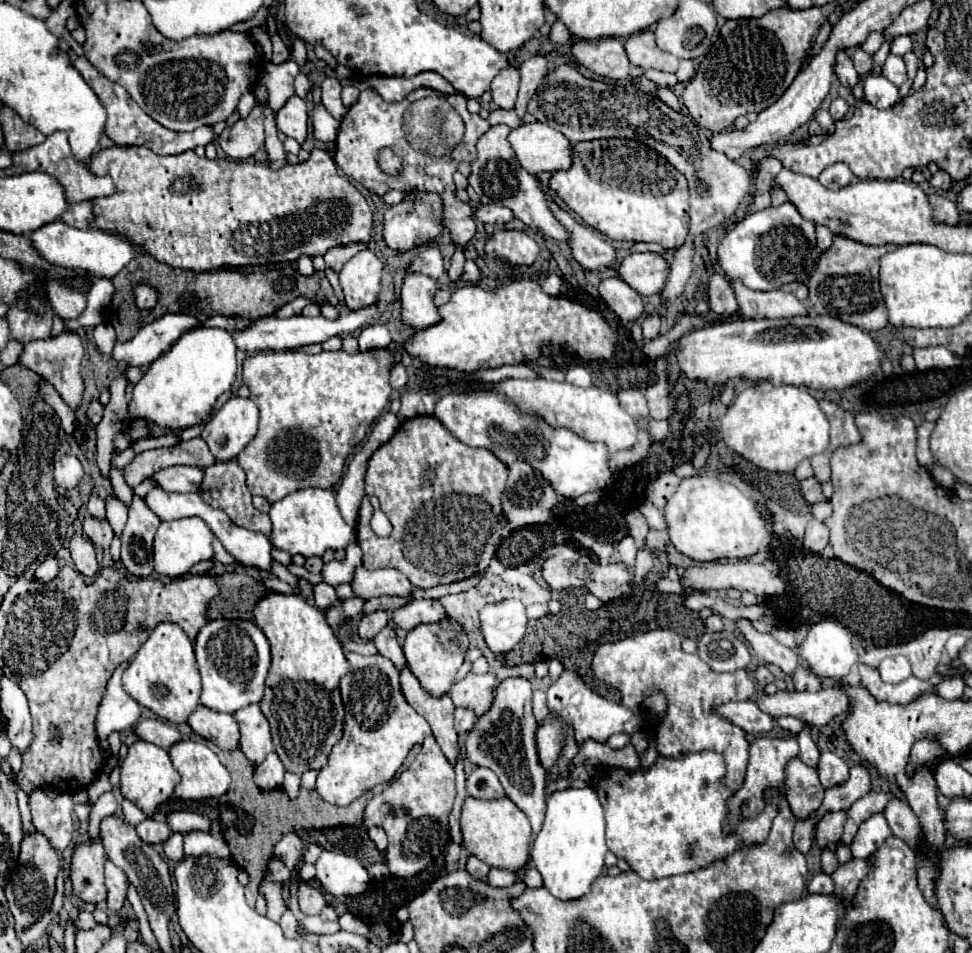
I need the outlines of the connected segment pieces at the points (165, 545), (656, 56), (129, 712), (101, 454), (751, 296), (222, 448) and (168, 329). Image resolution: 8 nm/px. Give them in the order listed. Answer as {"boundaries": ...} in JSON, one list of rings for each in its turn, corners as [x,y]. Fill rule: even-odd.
{"boundaries":[[[[185,517],[177,521],[163,521],[157,529],[155,535],[155,547],[153,547],[153,557],[155,557],[155,571],[159,575],[167,577],[179,577],[189,573],[189,569],[203,561],[203,559],[213,559],[213,539],[215,533],[207,523],[199,517]]],[[[641,31],[641,33],[629,35],[625,39],[625,51],[631,65],[643,67],[643,69],[659,69],[659,71],[675,73],[679,67],[679,59],[675,55],[665,53],[655,45],[653,31]]],[[[121,663],[115,669],[113,677],[109,679],[109,685],[97,715],[99,739],[107,739],[107,735],[113,731],[121,733],[125,729],[131,729],[139,721],[141,705],[121,689],[121,675],[125,669],[127,669],[127,663]]],[[[125,371],[111,381],[111,401],[105,405],[105,415],[97,425],[97,467],[105,479],[109,479],[111,457],[113,457],[113,437],[125,427],[129,421],[125,389],[129,379]]],[[[739,279],[731,281],[731,287],[735,291],[739,309],[749,319],[789,319],[797,315],[807,315],[805,305],[793,295],[785,291],[753,291],[747,289]],[[755,315],[755,317],[753,317]]],[[[233,395],[205,425],[201,437],[217,461],[235,459],[257,435],[259,409],[251,399]]],[[[167,313],[161,319],[143,325],[133,339],[115,343],[113,357],[129,367],[147,367],[165,349],[169,349],[179,339],[179,335],[203,325],[205,321],[205,315]]]]}

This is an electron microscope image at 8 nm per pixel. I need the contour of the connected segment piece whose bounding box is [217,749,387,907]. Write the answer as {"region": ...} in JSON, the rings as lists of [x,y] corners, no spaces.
{"region":[[[219,749],[217,755],[219,755],[221,763],[227,767],[227,771],[231,773],[231,787],[223,795],[223,801],[227,801],[227,803],[223,803],[219,817],[225,821],[223,835],[225,835],[225,841],[227,841],[229,849],[231,849],[233,861],[239,867],[243,867],[249,875],[250,883],[245,888],[245,896],[250,907],[255,907],[258,897],[258,885],[263,880],[267,863],[273,855],[273,845],[285,833],[297,831],[297,829],[311,829],[311,827],[313,829],[325,829],[325,827],[337,827],[337,825],[357,825],[357,823],[363,821],[363,809],[365,809],[367,801],[387,787],[387,784],[376,785],[371,791],[367,791],[363,797],[355,799],[347,807],[331,805],[331,803],[323,801],[315,789],[307,791],[303,787],[299,789],[297,799],[289,799],[285,789],[273,789],[273,791],[265,793],[255,785],[255,781],[253,781],[255,765],[243,755],[243,751],[239,751],[239,749],[221,751]]]}

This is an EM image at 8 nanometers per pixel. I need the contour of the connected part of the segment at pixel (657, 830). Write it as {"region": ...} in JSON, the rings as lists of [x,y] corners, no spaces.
{"region":[[[699,751],[683,753],[675,759],[657,757],[649,769],[625,771],[619,791],[615,789],[615,771],[619,767],[601,767],[593,779],[607,819],[607,847],[617,859],[625,859],[639,877],[649,881],[699,871],[743,847],[763,843],[783,801],[777,789],[765,789],[763,811],[755,817],[739,819],[737,827],[727,833],[727,801],[735,791],[723,783],[727,763],[721,753]]]}

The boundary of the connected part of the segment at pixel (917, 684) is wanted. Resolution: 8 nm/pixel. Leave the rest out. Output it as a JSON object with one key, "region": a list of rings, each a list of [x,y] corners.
{"region":[[[859,667],[861,673],[861,683],[867,687],[867,691],[877,699],[877,701],[887,701],[887,703],[895,703],[895,705],[907,705],[913,703],[915,699],[919,699],[925,693],[933,693],[935,687],[941,683],[941,675],[933,675],[931,679],[923,681],[917,677],[909,677],[903,683],[897,685],[889,685],[883,683],[877,669],[873,667]]]}

